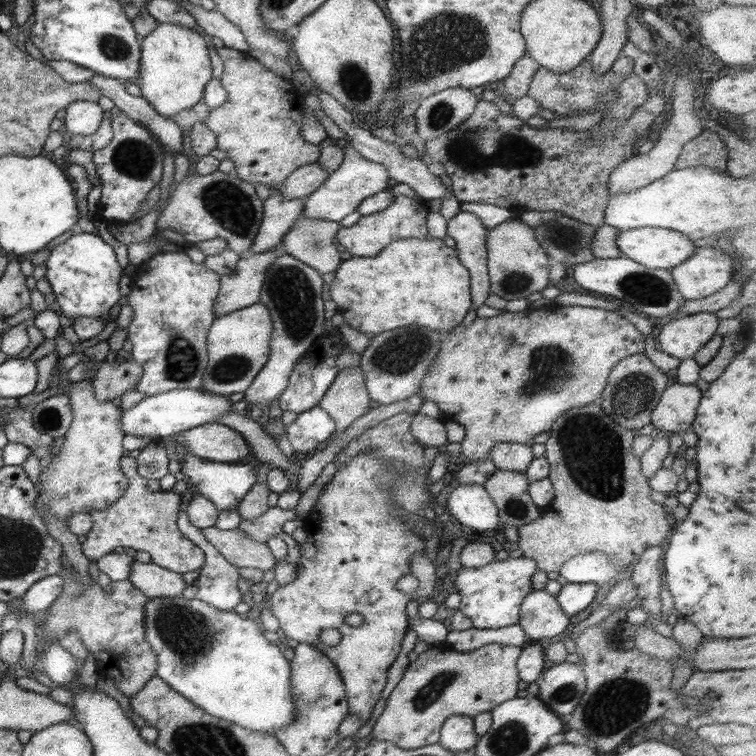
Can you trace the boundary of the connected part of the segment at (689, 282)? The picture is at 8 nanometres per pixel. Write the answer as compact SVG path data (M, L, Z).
M695 248L695 252L669 270L684 300L705 298L721 290L733 278L733 260L717 248Z

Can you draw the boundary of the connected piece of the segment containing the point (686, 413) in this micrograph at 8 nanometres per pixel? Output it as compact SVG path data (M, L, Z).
M691 384L668 387L653 408L650 423L665 433L682 434L691 429L702 392Z

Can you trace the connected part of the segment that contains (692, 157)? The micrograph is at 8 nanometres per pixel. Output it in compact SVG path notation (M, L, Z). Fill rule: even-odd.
M703 129L695 138L685 142L673 168L680 169L702 164L726 174L727 158L729 158L728 150L720 135Z

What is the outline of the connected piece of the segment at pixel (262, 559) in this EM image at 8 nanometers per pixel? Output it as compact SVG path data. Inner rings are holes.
M210 527L201 529L200 532L236 568L255 568L266 573L275 564L275 559L265 543L250 540L238 530L216 530Z

